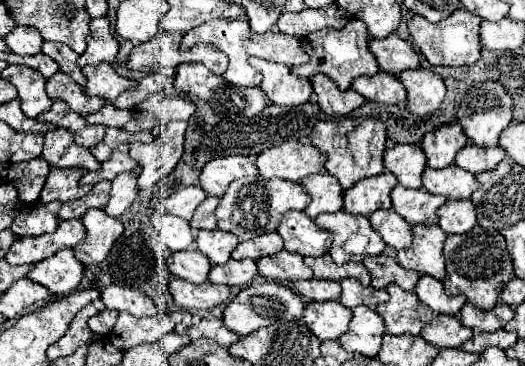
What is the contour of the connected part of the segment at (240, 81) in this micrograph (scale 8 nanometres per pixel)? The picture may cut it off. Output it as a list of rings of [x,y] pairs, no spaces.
[[[210,21],[204,25],[198,25],[196,29],[192,29],[190,33],[184,35],[182,39],[182,49],[190,49],[196,43],[212,43],[218,49],[222,49],[228,55],[228,69],[224,73],[224,81],[226,83],[234,83],[238,87],[258,87],[262,82],[263,76],[255,68],[248,65],[248,57],[260,57],[260,59],[268,59],[268,61],[276,61],[276,63],[284,63],[288,67],[294,65],[304,65],[308,63],[308,55],[302,51],[300,41],[296,37],[288,37],[276,31],[268,31],[264,35],[256,35],[250,31],[248,21]]]

